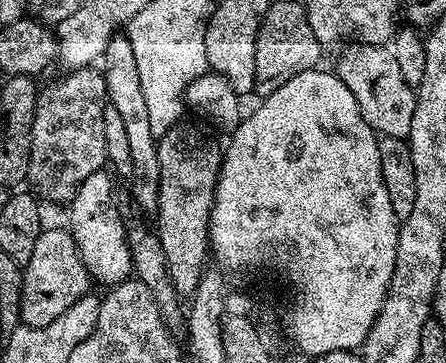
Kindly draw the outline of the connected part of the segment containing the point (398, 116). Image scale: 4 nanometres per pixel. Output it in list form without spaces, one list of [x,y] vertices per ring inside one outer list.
[[[365,42],[349,44],[345,48],[337,58],[335,73],[347,88],[351,88],[351,96],[355,96],[355,104],[359,104],[363,120],[367,120],[373,133],[380,137],[408,139],[411,119],[415,117],[417,91],[403,80],[392,49],[368,46]]]

